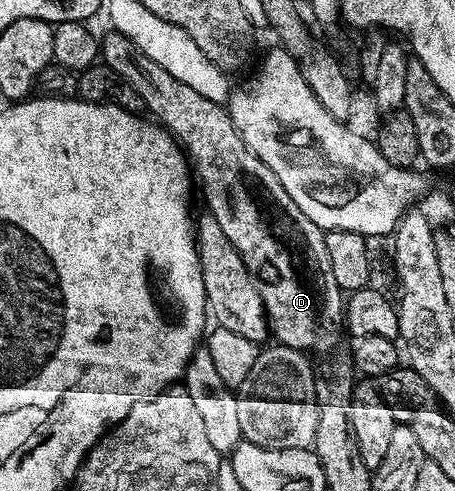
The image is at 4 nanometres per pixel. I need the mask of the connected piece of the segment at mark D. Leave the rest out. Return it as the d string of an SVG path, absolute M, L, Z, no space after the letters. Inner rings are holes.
M108 32L108 35L103 35L102 62L103 65L114 68L114 72L118 72L118 76L122 76L127 82L134 84L138 96L142 96L145 111L147 111L155 121L159 122L165 130L172 133L172 137L180 143L185 155L190 159L190 166L194 171L195 177L198 179L199 189L200 186L204 189L204 198L208 201L208 206L206 206L207 213L212 214L215 220L218 220L219 227L222 228L226 234L227 240L230 240L230 244L238 250L238 255L240 255L245 262L245 266L249 270L258 292L261 294L264 309L267 312L271 337L275 339L279 345L289 346L295 350L313 352L312 350L330 349L331 346L339 340L340 330L342 334L346 294L345 291L341 290L338 280L334 280L334 272L330 268L330 255L326 253L326 240L324 239L325 231L320 230L318 224L314 224L314 220L310 220L310 216L306 216L306 212L302 212L302 208L298 208L298 204L294 204L294 200L290 200L290 192L286 192L286 188L282 188L282 184L278 184L278 176L274 176L274 172L270 172L270 168L266 168L266 164L262 164L262 160L258 156L254 156L254 152L250 152L250 148L242 140L240 133L234 128L232 117L230 117L227 109L225 109L221 103L215 102L214 100L206 100L206 96L202 96L202 92L194 92L194 88L190 88L190 84L182 84L182 80L170 76L170 72L166 72L166 68L162 68L162 64L154 64L154 60L150 60L150 56L146 56L141 52L141 50L132 43L131 38L127 38L121 34Z

